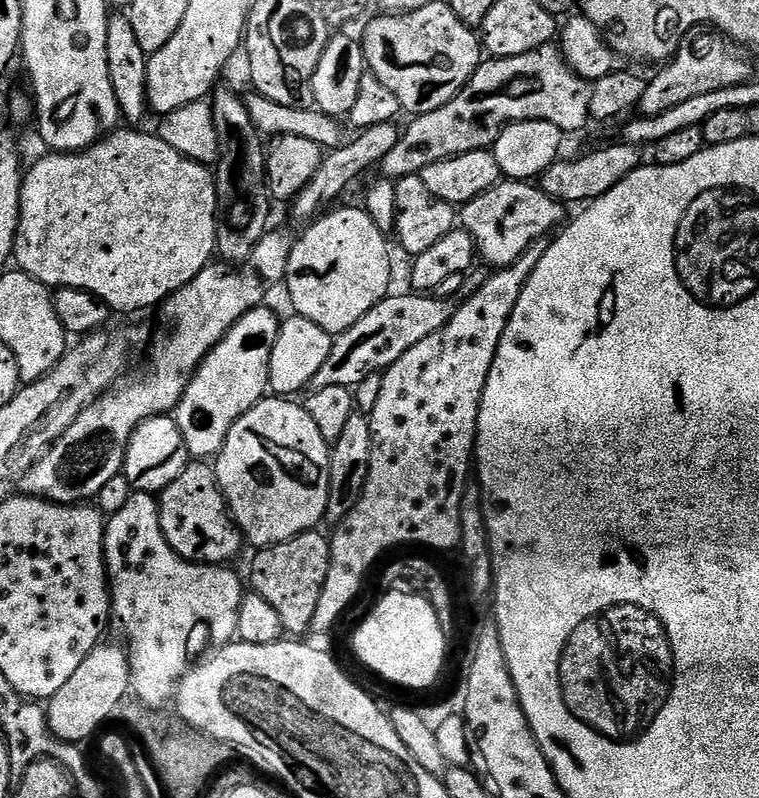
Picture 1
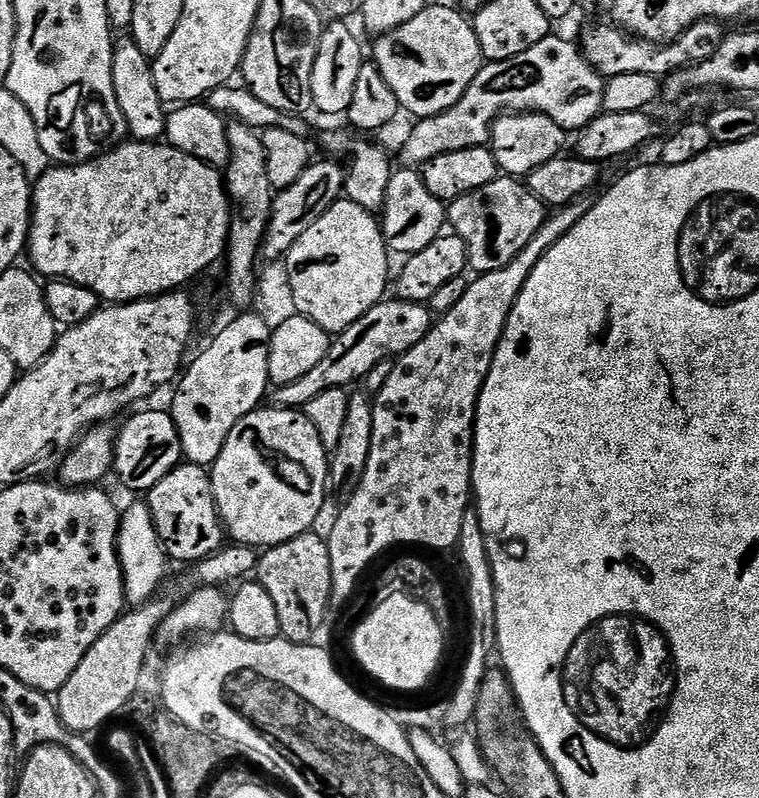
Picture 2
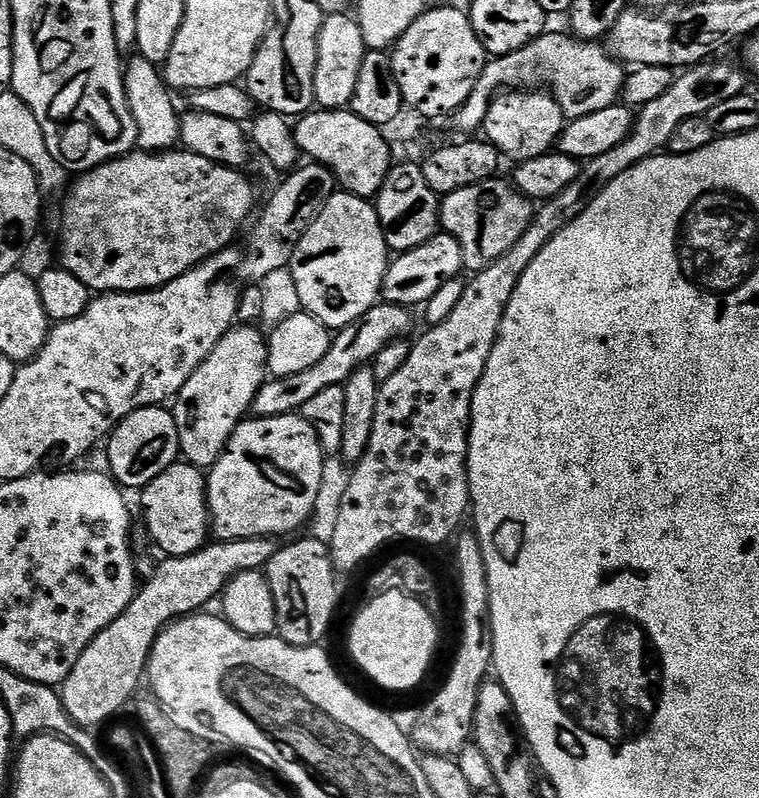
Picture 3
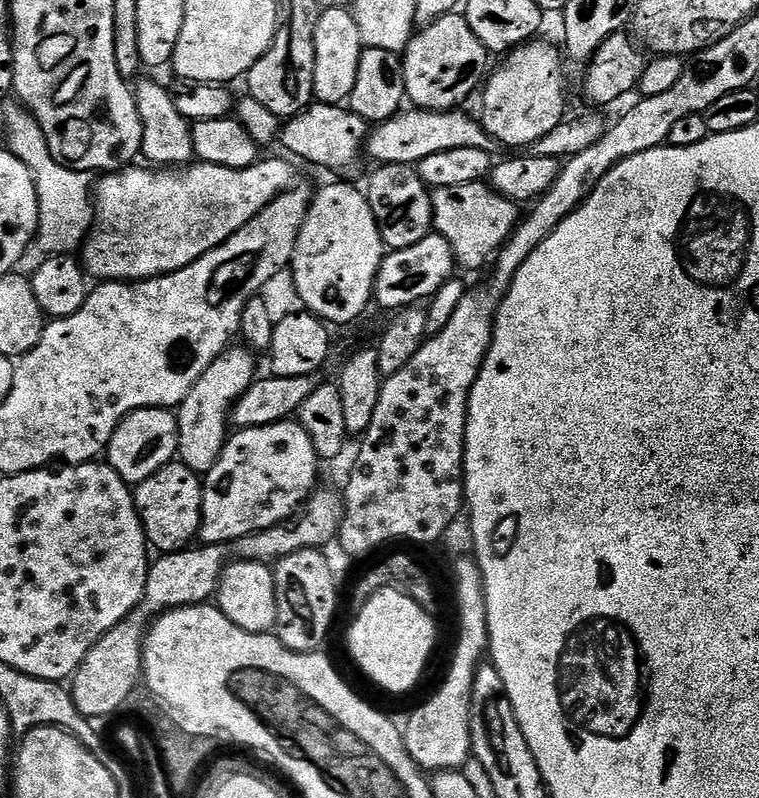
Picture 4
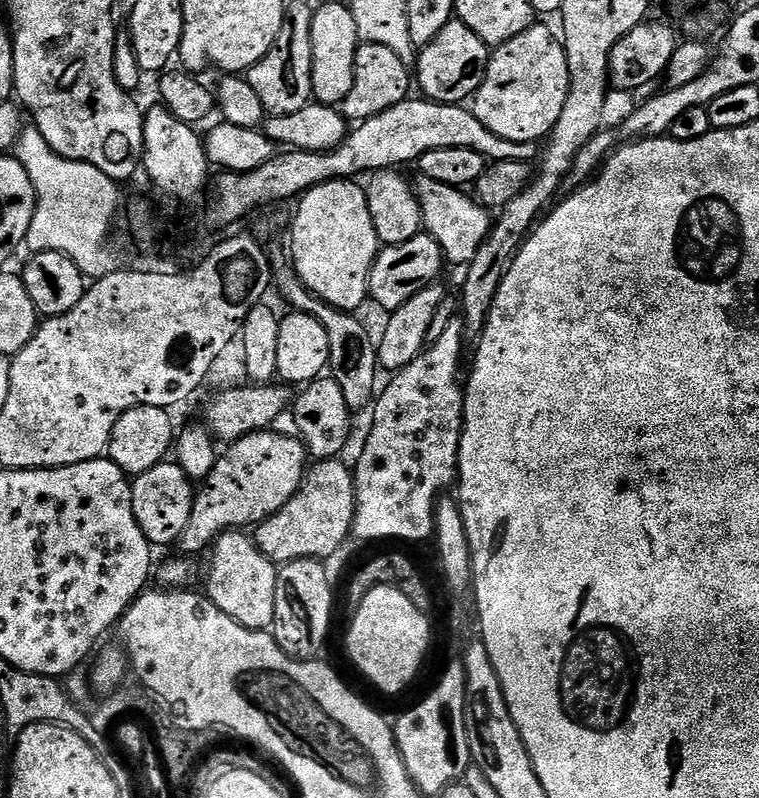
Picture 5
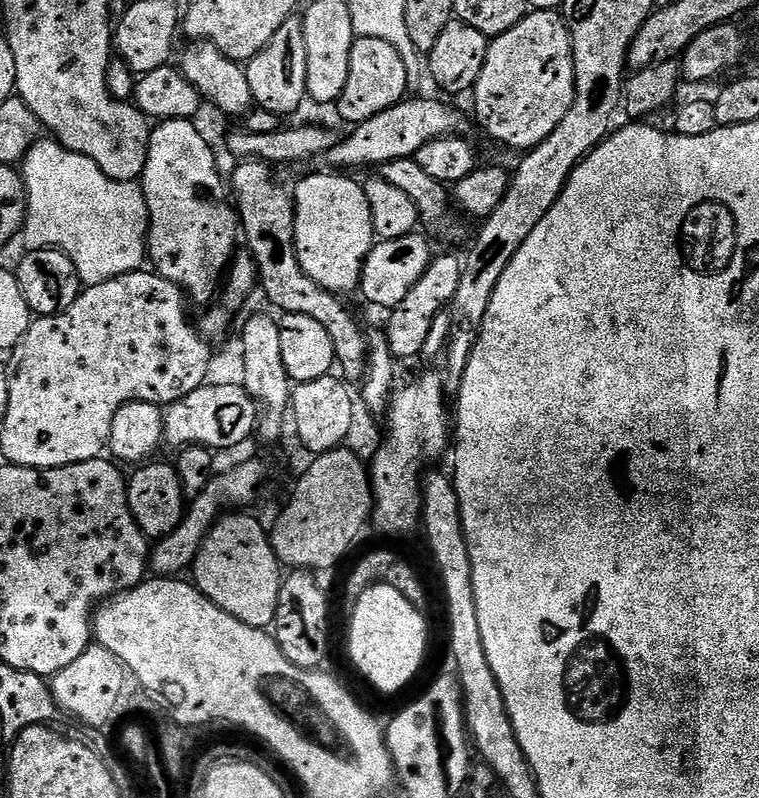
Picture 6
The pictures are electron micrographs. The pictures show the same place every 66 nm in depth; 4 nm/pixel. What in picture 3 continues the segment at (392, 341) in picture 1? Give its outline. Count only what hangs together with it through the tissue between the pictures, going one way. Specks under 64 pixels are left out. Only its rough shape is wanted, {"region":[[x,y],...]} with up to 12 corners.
{"region":[[376,303],[333,335],[322,362],[265,379],[251,415],[291,416],[371,365],[412,324]]}

